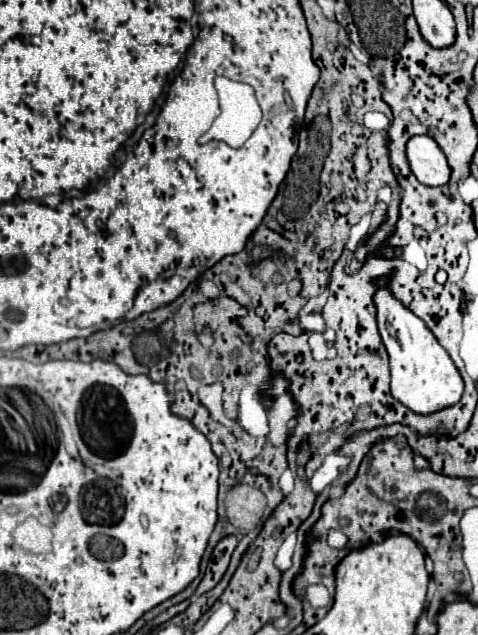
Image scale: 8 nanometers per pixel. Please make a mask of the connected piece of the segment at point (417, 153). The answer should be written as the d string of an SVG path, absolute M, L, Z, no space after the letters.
M413 135L405 145L409 167L423 185L447 185L449 165L443 151L429 135Z

